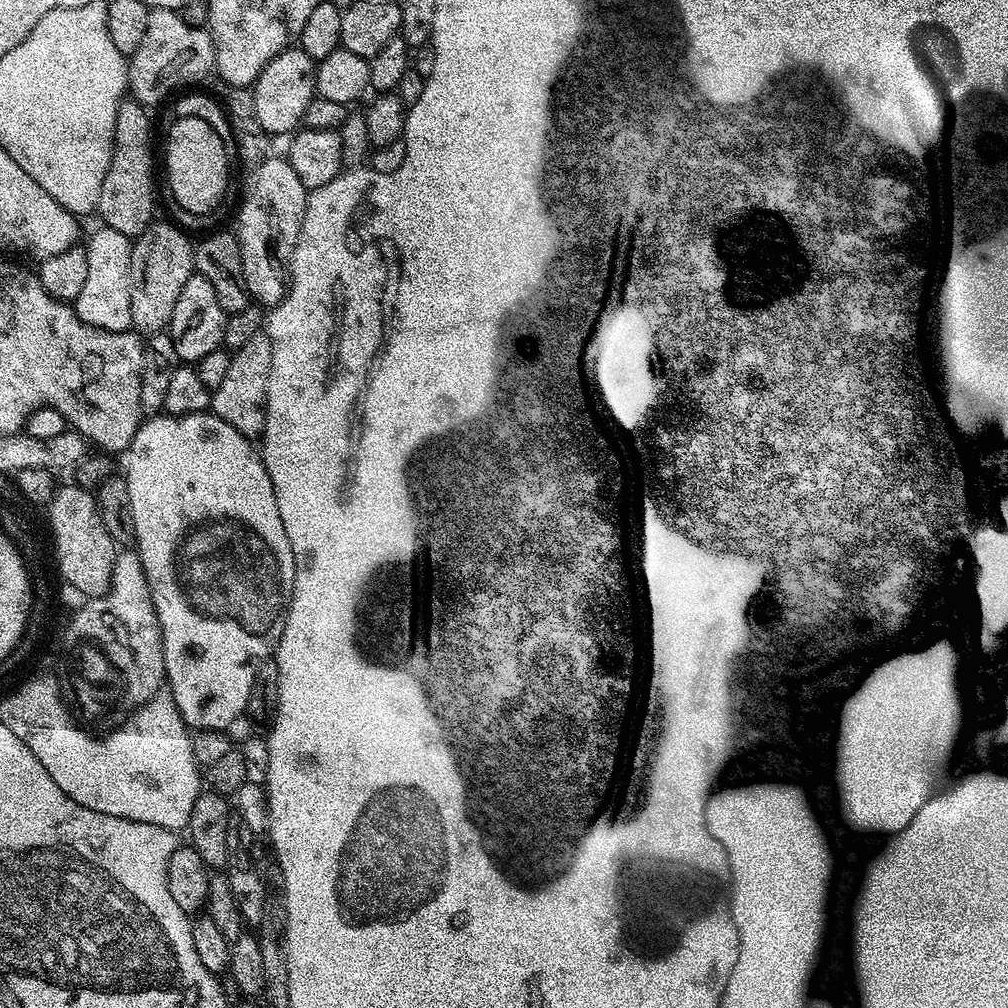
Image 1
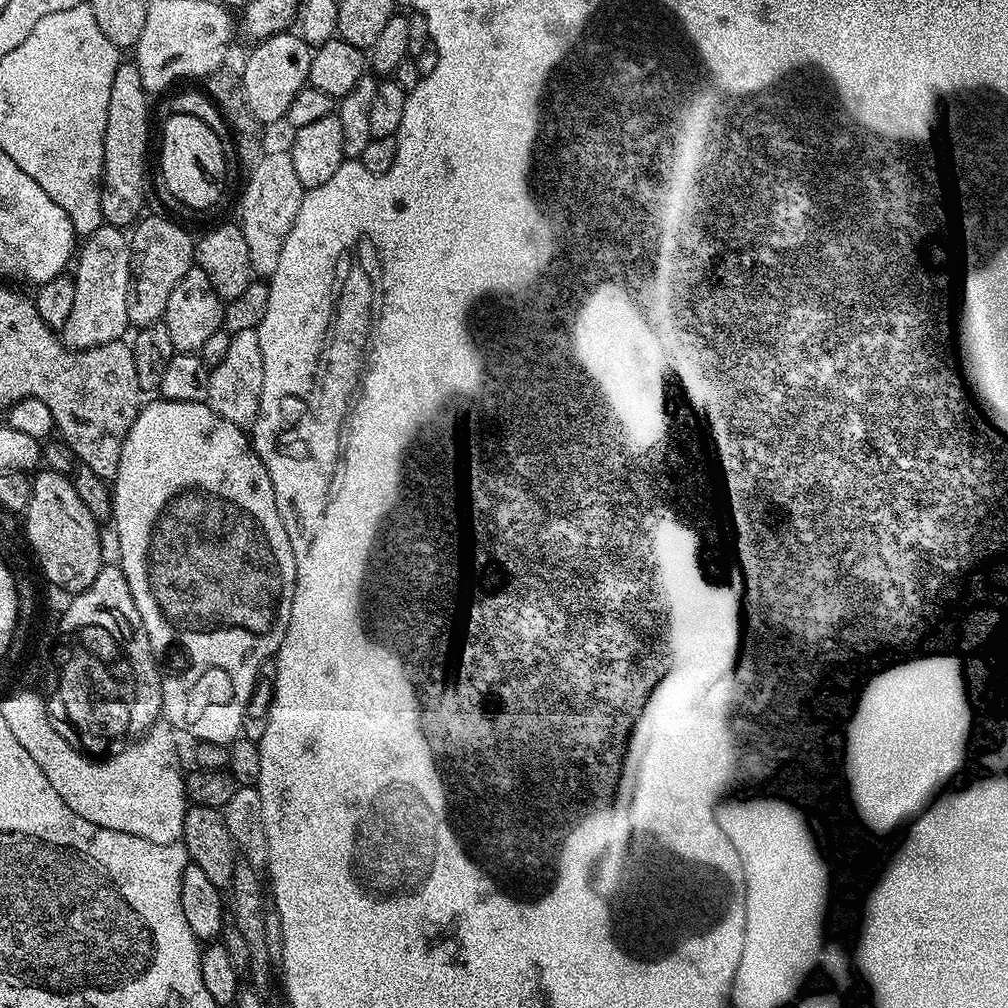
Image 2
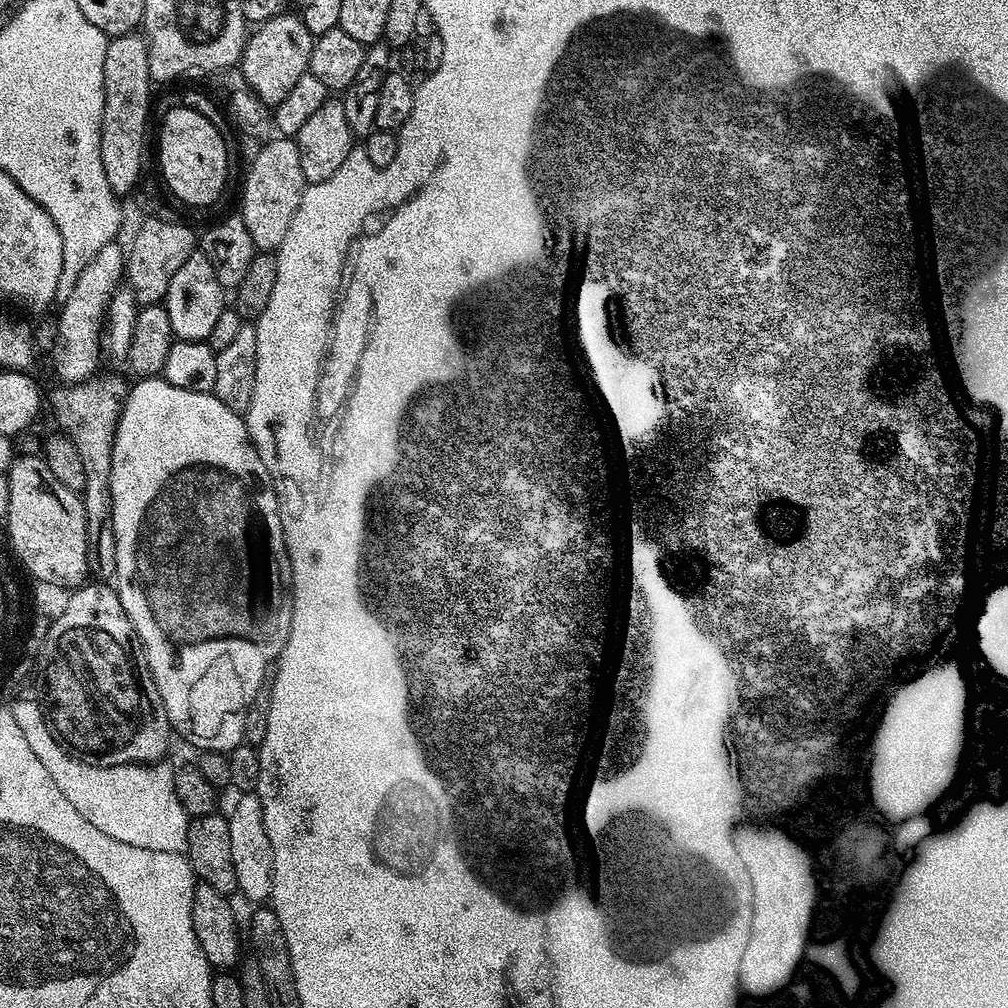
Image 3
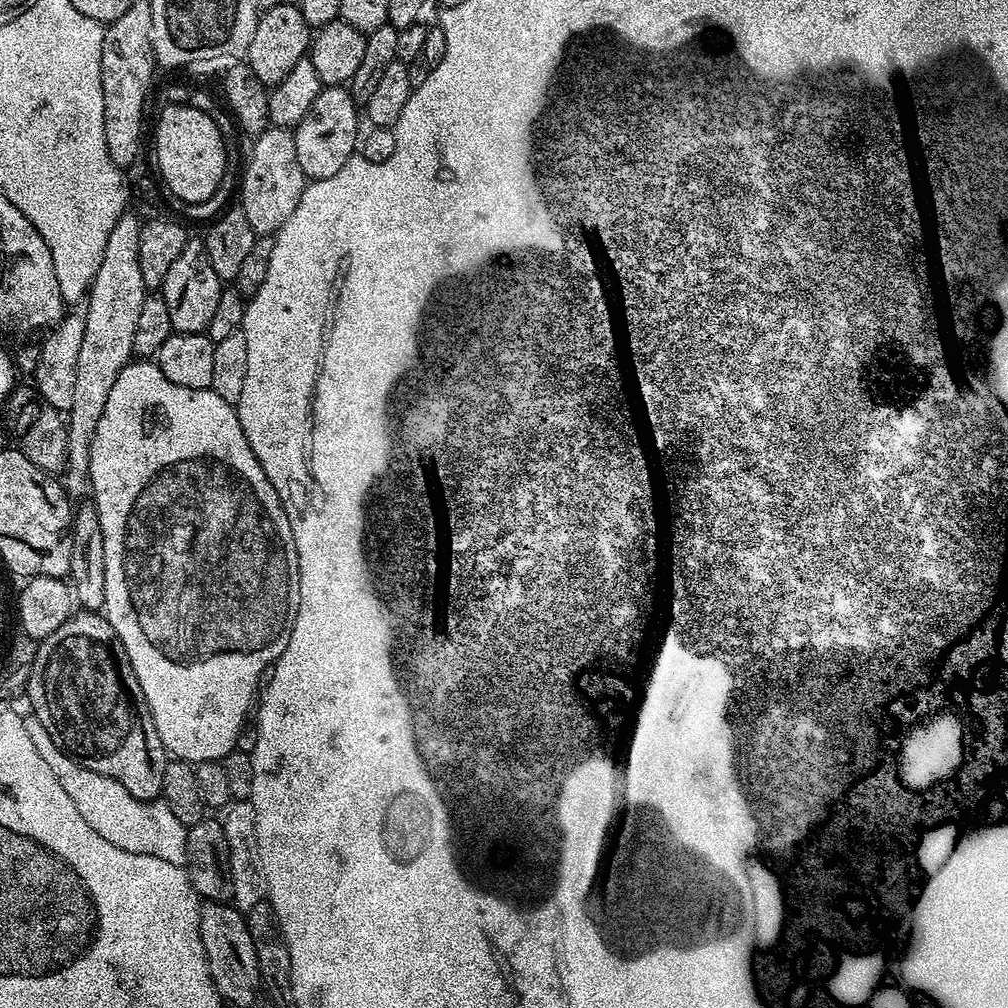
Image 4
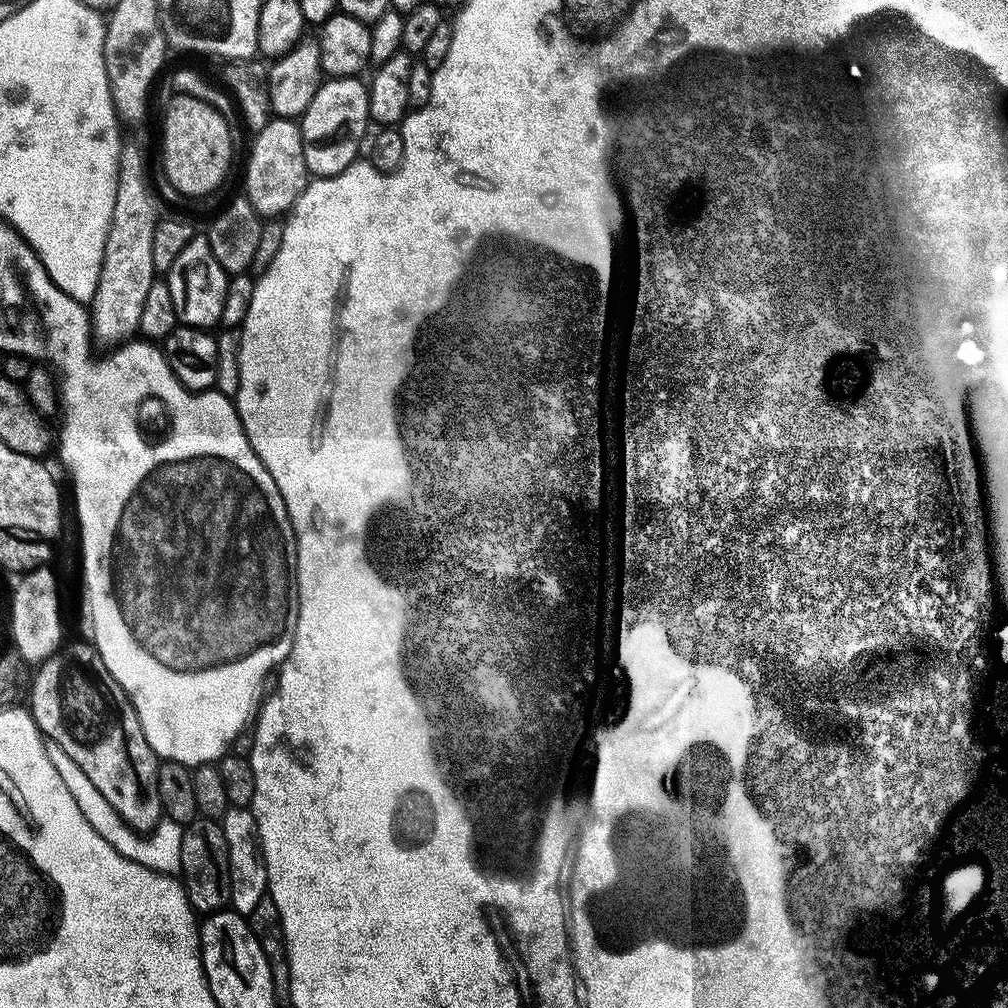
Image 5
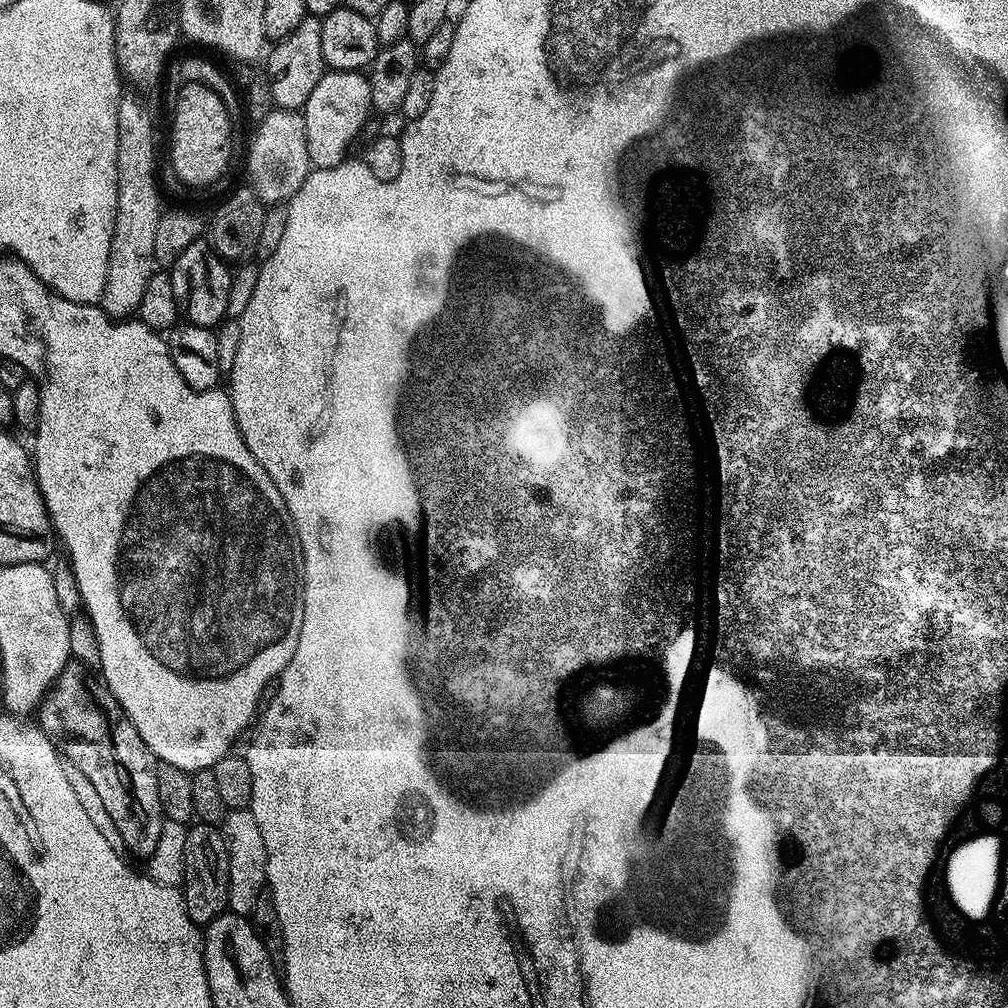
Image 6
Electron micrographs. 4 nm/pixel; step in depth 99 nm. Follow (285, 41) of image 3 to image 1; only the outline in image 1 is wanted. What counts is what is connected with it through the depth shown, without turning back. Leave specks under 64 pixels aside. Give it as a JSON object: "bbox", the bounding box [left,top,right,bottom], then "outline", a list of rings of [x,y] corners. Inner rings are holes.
{"bbox":[250,46,317,136],"outline":[[[289,46],[280,52],[258,74],[250,91],[254,98],[254,114],[260,123],[260,132],[273,132],[280,136],[283,132],[292,134],[301,127],[313,96],[316,95],[317,61],[311,60],[298,46]]]}

